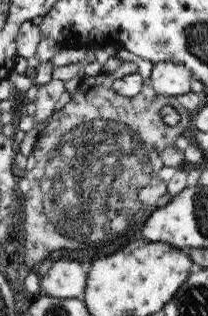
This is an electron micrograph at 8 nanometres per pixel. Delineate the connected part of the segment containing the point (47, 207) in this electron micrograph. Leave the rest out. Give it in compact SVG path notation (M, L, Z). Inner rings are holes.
M100 73L97 76L82 79L81 87L72 95L71 101L52 114L49 124L38 135L34 143L33 151L36 157L36 163L35 166L26 173L30 189L19 197L20 201L24 203L22 213L25 215L25 221L23 221L25 243L23 243L23 247L25 247L24 251L33 249L33 251L37 253L37 257L35 257L33 261L41 262L45 260L47 251L52 252L57 251L57 249L85 249L85 247L89 247L91 243L107 241L107 239L115 239L115 235L123 235L123 231L127 231L129 227L135 227L135 223L143 223L143 219L147 219L147 216L151 215L152 211L155 211L155 208L158 207L155 203L159 203L159 197L168 189L167 183L157 176L159 169L164 166L161 153L163 153L163 149L174 146L174 141L187 131L189 121L192 120L192 115L189 114L189 110L181 104L181 99L178 99L177 96L167 97L157 94L150 78L144 80L141 93L135 97L125 97L117 93L117 91L112 88L112 83L113 75L109 74ZM165 105L173 107L173 109L178 112L180 120L177 124L169 126L161 119L161 109L163 109Z

